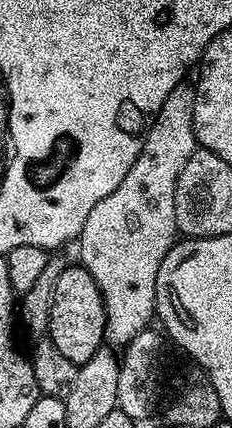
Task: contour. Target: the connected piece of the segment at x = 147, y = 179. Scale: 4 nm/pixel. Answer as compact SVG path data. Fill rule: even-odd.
M184 83L169 91L169 99L161 103L161 111L155 116L155 122L143 138L141 155L137 155L133 167L129 167L129 175L125 175L125 179L121 179L121 184L110 195L105 195L105 199L101 199L101 203L97 203L93 211L89 211L89 219L85 219L85 227L81 227L77 238L78 264L84 265L89 275L93 275L101 291L107 312L107 329L104 336L106 342L115 347L126 346L157 317L155 311L157 271L161 271L161 263L165 255L169 255L169 251L175 246L179 233L175 214L177 179L197 148L193 131L194 102L194 84Z

